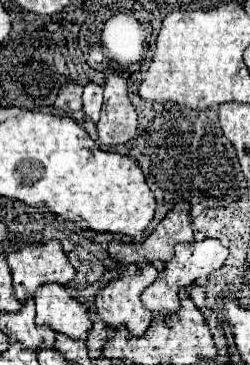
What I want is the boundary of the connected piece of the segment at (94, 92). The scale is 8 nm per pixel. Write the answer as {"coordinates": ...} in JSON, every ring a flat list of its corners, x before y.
{"coordinates":[[87,84,83,88,83,110,93,122,99,120,101,106,103,106,103,88,97,84]]}

